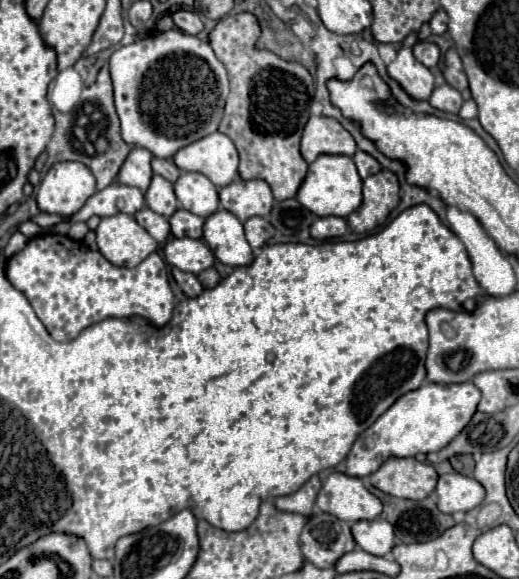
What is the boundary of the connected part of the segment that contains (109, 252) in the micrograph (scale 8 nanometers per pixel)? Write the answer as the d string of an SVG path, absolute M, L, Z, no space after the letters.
M127 214L103 218L95 234L99 252L115 266L137 266L157 250L157 242Z

